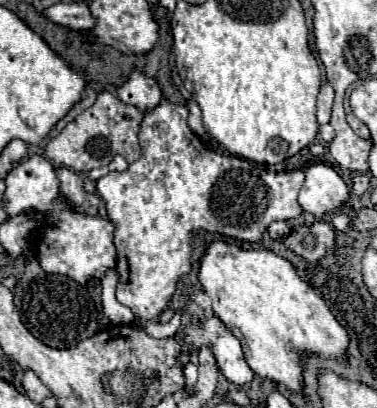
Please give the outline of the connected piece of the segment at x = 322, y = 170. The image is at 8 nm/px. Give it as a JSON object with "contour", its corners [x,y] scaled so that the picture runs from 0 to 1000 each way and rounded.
{"contour":[[[828,402],[812,412],[812,446],[790,480],[806,520],[833,525],[838,534],[859,534],[865,525],[902,515],[923,485],[928,461],[881,407]]]}

